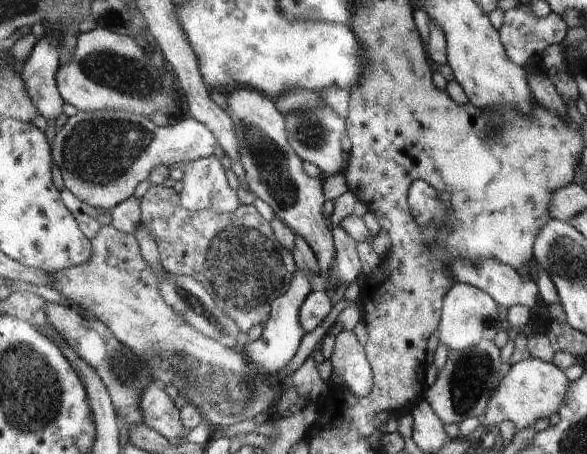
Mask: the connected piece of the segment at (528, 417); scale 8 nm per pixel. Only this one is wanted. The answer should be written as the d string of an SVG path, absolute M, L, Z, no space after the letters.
M532 356L520 360L511 364L510 370L500 380L496 391L492 392L487 408L480 418L480 424L488 430L502 421L512 421L516 432L532 426L538 419L548 418L558 413L560 407L564 407L564 397L570 385L567 375L559 367L552 365L552 362L538 361Z

